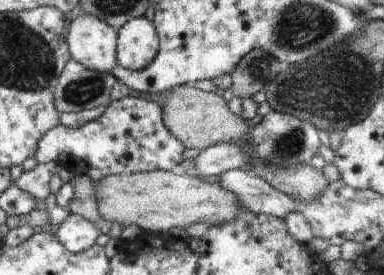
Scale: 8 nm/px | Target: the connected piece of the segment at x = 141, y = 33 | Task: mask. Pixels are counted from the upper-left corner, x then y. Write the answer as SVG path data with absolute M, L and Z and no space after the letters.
M145 16L132 18L117 32L116 58L119 66L139 71L153 62L159 48L153 22Z

